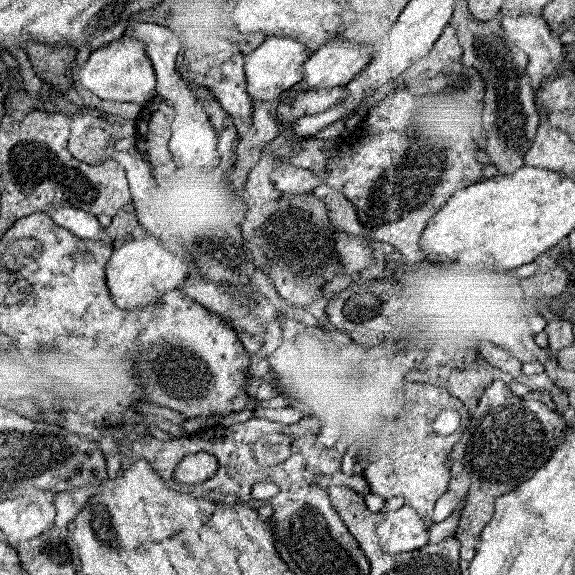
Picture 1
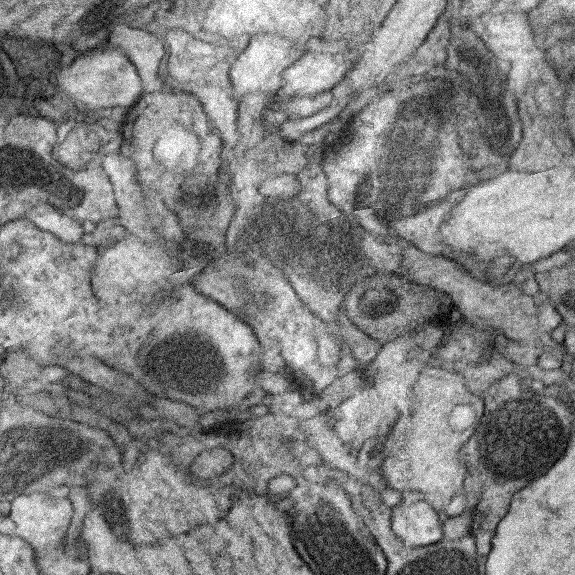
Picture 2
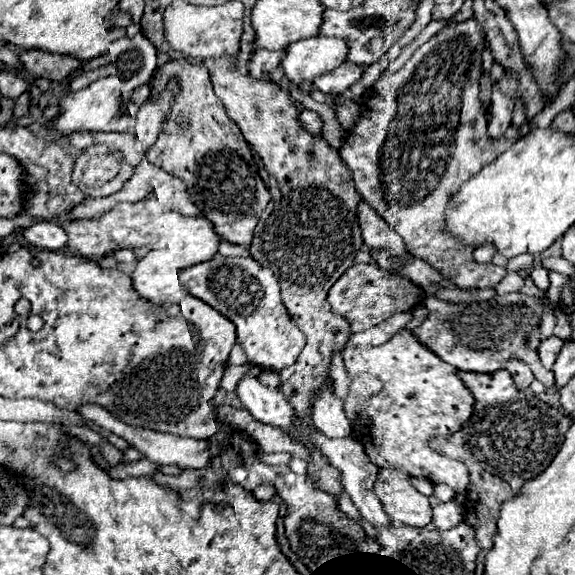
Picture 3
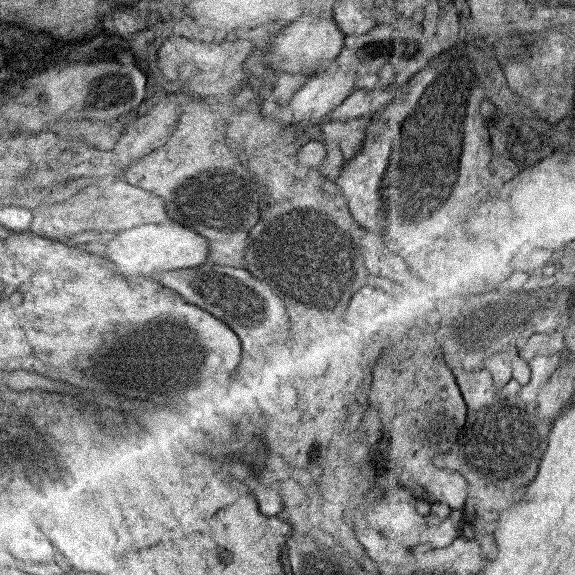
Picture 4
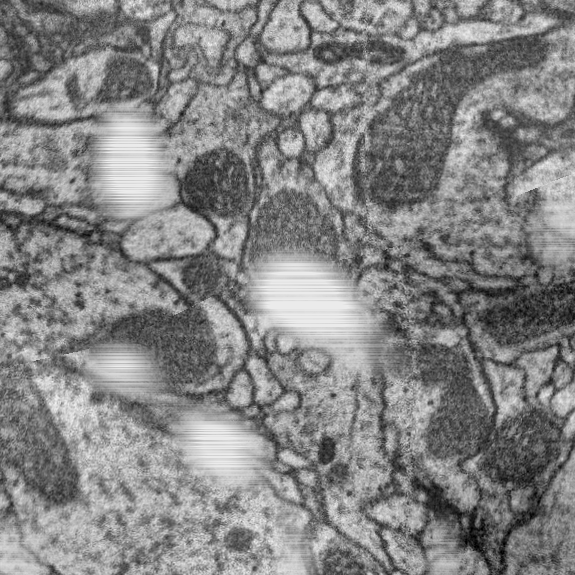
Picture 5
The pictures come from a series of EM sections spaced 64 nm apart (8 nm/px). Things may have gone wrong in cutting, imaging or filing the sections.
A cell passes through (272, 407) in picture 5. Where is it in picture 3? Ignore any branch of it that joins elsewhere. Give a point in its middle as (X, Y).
(267, 378)

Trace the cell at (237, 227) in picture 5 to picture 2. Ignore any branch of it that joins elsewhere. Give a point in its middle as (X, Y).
(200, 199)

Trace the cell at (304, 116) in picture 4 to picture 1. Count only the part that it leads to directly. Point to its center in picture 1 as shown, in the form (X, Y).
(336, 64)

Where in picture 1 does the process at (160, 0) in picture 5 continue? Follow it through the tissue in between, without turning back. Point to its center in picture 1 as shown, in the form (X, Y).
(194, 141)

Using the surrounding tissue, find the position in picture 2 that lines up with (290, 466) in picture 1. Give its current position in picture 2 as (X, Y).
(306, 461)

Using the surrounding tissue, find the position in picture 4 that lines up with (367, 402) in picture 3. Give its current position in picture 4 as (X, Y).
(390, 423)

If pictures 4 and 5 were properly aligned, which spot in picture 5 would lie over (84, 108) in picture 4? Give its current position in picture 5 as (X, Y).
(109, 96)

